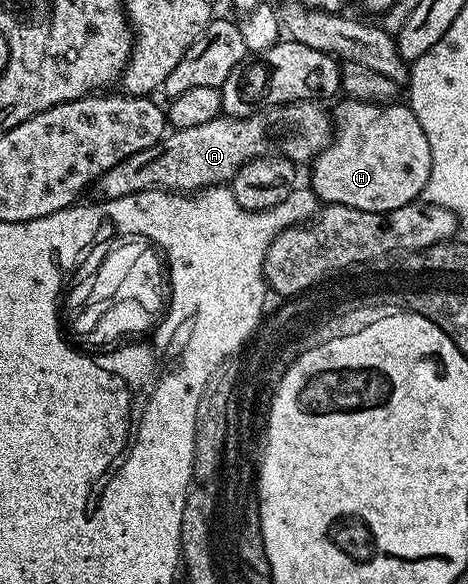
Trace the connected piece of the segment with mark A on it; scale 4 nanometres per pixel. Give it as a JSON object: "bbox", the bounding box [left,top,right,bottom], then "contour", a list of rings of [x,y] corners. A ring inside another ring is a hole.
{"bbox":[97,102,333,199],"contour":[[[322,102],[286,103],[285,105],[273,105],[262,107],[259,111],[247,115],[243,119],[220,117],[213,121],[205,121],[205,125],[193,125],[180,131],[172,130],[164,134],[163,138],[152,147],[141,149],[125,161],[113,165],[99,178],[97,190],[103,199],[116,199],[117,197],[129,197],[133,193],[142,191],[178,191],[180,193],[194,193],[203,191],[207,187],[217,187],[230,184],[231,179],[249,161],[263,159],[267,155],[281,155],[290,159],[296,165],[310,164],[316,155],[324,151],[333,138],[333,119]]]}

